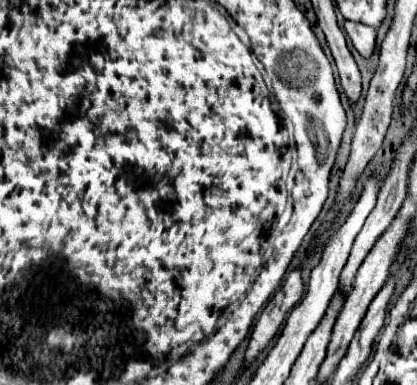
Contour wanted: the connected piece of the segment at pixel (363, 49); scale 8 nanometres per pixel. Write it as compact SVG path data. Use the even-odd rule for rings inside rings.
M344 21L344 33L352 39L354 49L362 55L362 57L370 57L376 45L376 29L360 25L360 23L352 23L352 21Z

